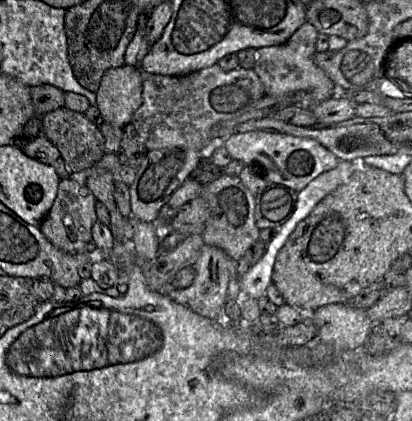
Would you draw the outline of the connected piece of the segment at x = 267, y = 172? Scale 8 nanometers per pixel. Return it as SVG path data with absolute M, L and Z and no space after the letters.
M266 131L235 132L225 138L225 148L233 159L242 161L254 169L264 168L264 179L270 184L303 190L313 179L335 168L339 159L318 141L287 134Z

